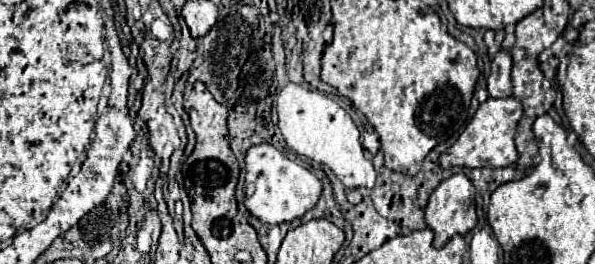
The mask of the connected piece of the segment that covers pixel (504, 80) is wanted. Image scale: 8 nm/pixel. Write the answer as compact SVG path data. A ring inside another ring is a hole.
M497 52L491 62L491 74L487 78L487 92L491 98L509 98L513 92L511 86L511 54Z

